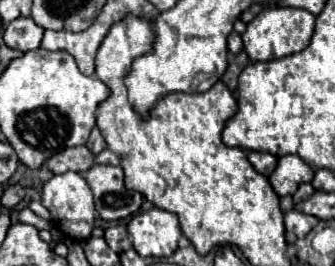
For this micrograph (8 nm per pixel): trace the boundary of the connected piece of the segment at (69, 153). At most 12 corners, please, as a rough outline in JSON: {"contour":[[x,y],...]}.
{"contour":[[85,146],[67,148],[47,160],[53,174],[87,172],[95,156]]}

